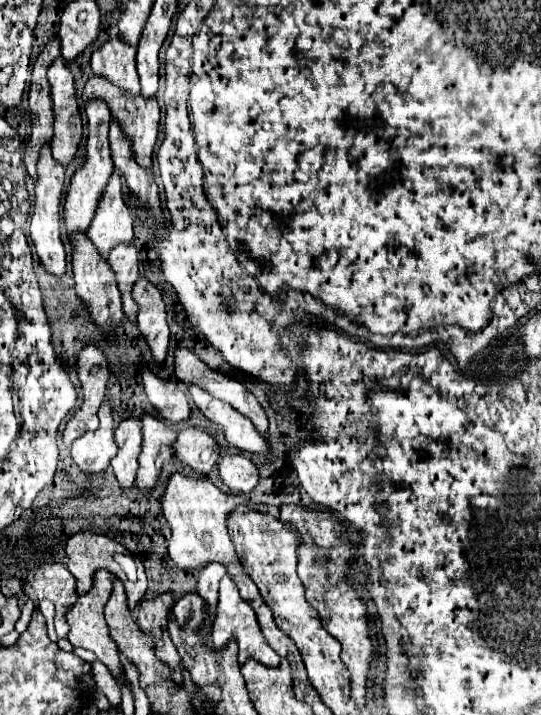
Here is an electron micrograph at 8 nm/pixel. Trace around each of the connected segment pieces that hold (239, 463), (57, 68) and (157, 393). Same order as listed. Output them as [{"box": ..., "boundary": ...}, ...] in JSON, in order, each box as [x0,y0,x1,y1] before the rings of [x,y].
[{"box":[219,456,257,492],"boundary":[[[225,456],[219,462],[219,478],[231,492],[251,492],[257,486],[257,468],[245,456]]]},{"box":[47,60,83,166],"boundary":[[[55,60],[51,64],[47,78],[51,86],[53,114],[55,114],[51,152],[59,164],[69,166],[77,158],[83,136],[81,114],[75,98],[75,82],[63,60]]]},{"box":[143,368,191,424],"boundary":[[[143,368],[143,384],[149,402],[171,424],[181,424],[191,418],[191,406],[187,394],[169,380],[159,380],[147,368]]]}]

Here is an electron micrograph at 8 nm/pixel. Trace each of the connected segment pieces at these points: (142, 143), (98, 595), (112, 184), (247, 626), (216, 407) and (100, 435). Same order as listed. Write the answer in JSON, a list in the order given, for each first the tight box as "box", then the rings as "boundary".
[{"box":[83,78,159,170],"boundary":[[[91,78],[87,84],[85,84],[85,90],[83,90],[83,102],[87,104],[89,100],[105,100],[105,104],[109,106],[109,112],[111,112],[111,118],[119,124],[121,132],[131,140],[133,144],[133,154],[135,154],[135,162],[149,170],[151,168],[151,156],[153,156],[153,146],[157,142],[157,136],[159,136],[159,106],[157,106],[157,100],[155,98],[149,98],[145,100],[143,96],[125,96],[125,92],[121,92],[121,88],[113,88],[113,84],[105,84],[105,80],[97,80],[97,78]]]},{"box":[67,572,131,688],"boundary":[[[97,572],[97,580],[95,580],[95,584],[93,584],[93,592],[89,592],[89,594],[85,594],[85,596],[79,596],[77,604],[67,612],[67,622],[69,622],[69,628],[71,628],[71,630],[69,630],[69,642],[71,642],[75,648],[81,646],[81,648],[85,648],[85,650],[91,650],[91,652],[97,656],[97,660],[101,660],[101,662],[109,668],[109,672],[113,674],[113,678],[121,680],[123,686],[131,688],[127,676],[125,676],[123,664],[121,664],[121,660],[119,660],[117,646],[115,646],[113,640],[109,638],[109,632],[107,632],[109,628],[107,628],[105,616],[103,616],[103,608],[105,608],[107,600],[111,598],[111,592],[113,592],[113,574],[109,574],[109,572]]]},{"box":[87,170,133,256],"boundary":[[[117,170],[109,180],[109,188],[105,188],[101,208],[97,208],[93,228],[87,234],[101,256],[107,256],[119,244],[133,242],[133,218],[123,200],[121,178],[117,176]]]},{"box":[211,576,281,668],"boundary":[[[223,576],[221,580],[221,588],[219,588],[219,606],[217,606],[217,618],[213,624],[213,632],[211,632],[211,644],[213,644],[213,652],[221,654],[221,650],[235,640],[239,646],[239,664],[243,666],[249,658],[261,662],[263,666],[269,668],[277,668],[281,664],[281,658],[277,656],[277,652],[273,652],[273,648],[269,648],[269,644],[265,644],[265,638],[261,636],[257,618],[253,608],[249,606],[249,602],[245,602],[239,592],[237,586],[233,584],[233,580],[229,580],[229,576]]]},{"box":[189,388,269,462],"boundary":[[[189,388],[189,394],[197,408],[205,414],[205,418],[216,424],[229,446],[257,454],[265,462],[269,462],[267,442],[261,438],[259,432],[255,432],[251,420],[245,420],[245,416],[241,416],[233,406],[221,400],[213,400],[213,396],[201,392],[201,388]]]},{"box":[71,398,117,474],"boundary":[[[109,398],[99,408],[99,428],[95,432],[89,432],[83,438],[77,438],[71,448],[71,458],[79,466],[79,470],[87,474],[97,474],[107,470],[109,462],[117,454],[117,444],[113,438],[115,426],[111,418],[111,404]]]}]

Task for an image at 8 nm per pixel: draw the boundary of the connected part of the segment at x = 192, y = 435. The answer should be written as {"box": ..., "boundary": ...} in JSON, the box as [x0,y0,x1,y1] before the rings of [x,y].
{"box":[173,428,219,474],"boundary":[[[183,428],[173,444],[173,454],[199,474],[209,472],[219,460],[219,448],[211,448],[211,436],[199,428]]]}

